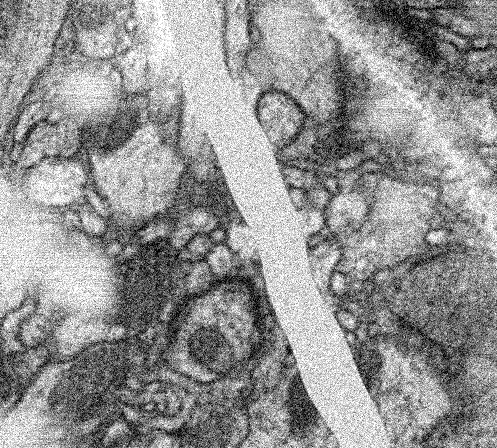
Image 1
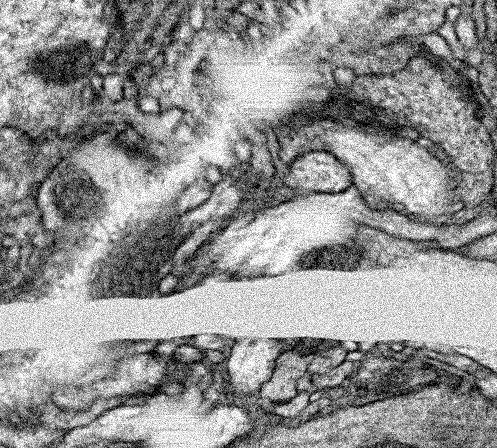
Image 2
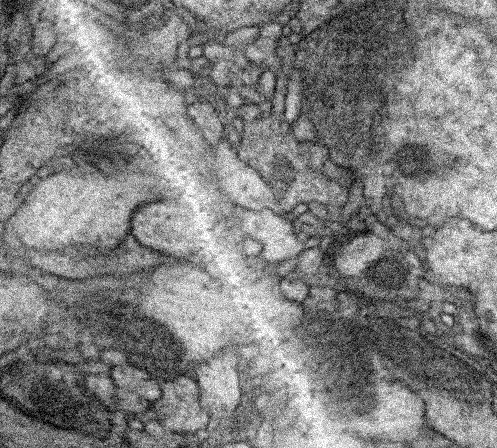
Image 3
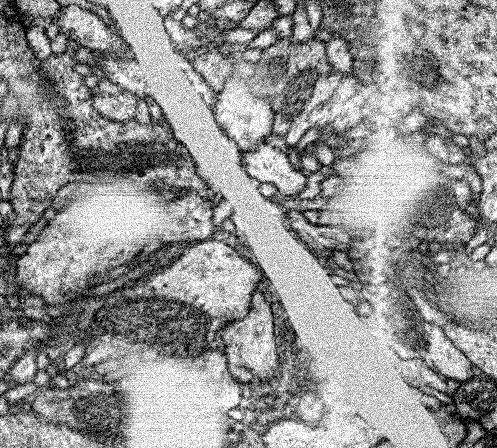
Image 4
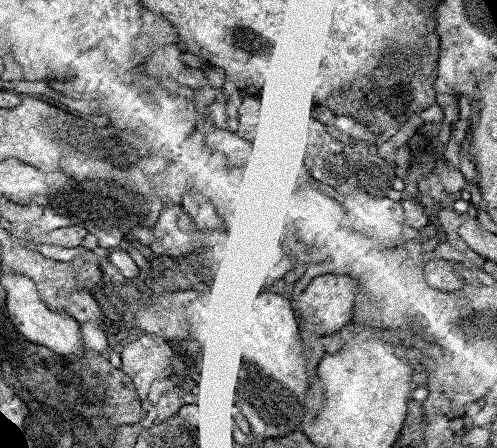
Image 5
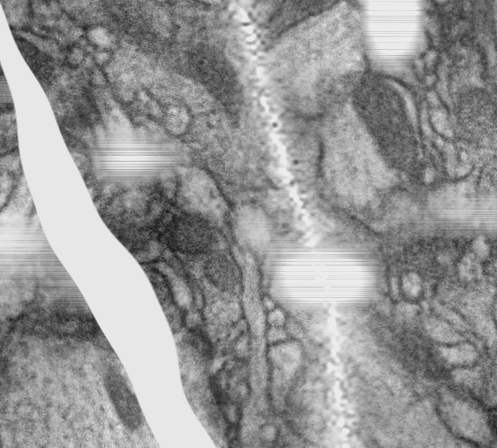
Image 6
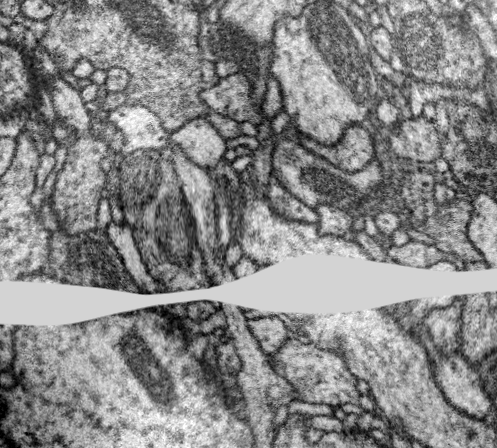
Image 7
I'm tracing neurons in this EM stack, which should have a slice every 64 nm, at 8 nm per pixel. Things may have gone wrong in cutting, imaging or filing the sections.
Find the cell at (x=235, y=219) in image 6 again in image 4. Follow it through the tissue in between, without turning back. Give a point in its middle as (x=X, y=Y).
(x=265, y=166)

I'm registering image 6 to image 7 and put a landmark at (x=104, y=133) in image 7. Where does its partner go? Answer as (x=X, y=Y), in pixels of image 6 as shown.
(x=158, y=177)

